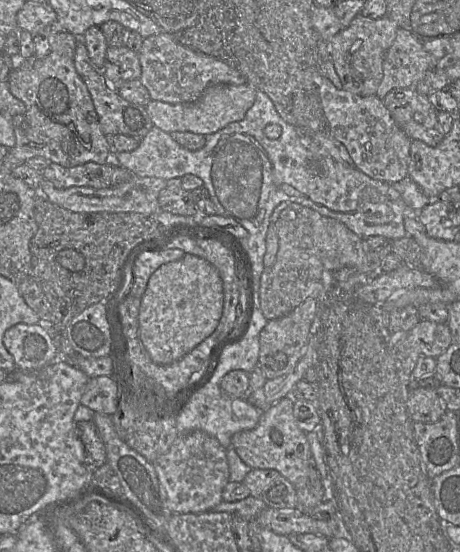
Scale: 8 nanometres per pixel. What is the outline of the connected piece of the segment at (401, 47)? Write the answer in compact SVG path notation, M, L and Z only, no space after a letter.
M399 27L394 42L384 56L383 78L375 96L383 100L393 89L415 89L417 83L433 68L435 68L435 60L432 55L424 49L423 43L411 32Z

